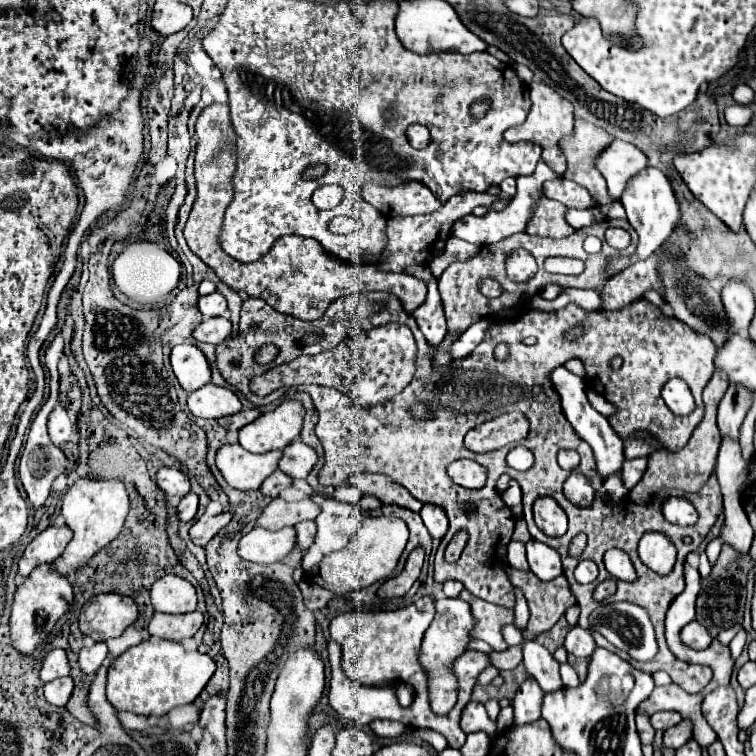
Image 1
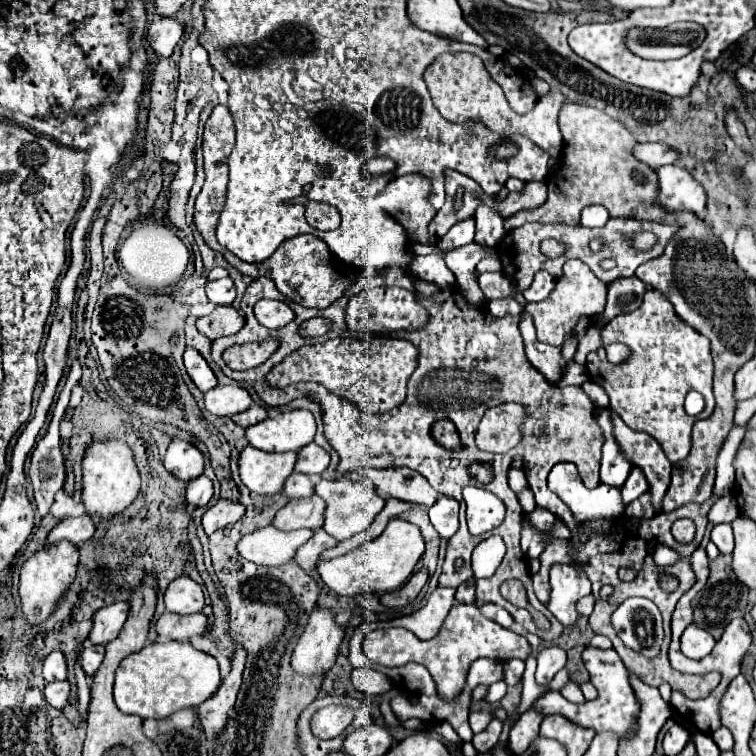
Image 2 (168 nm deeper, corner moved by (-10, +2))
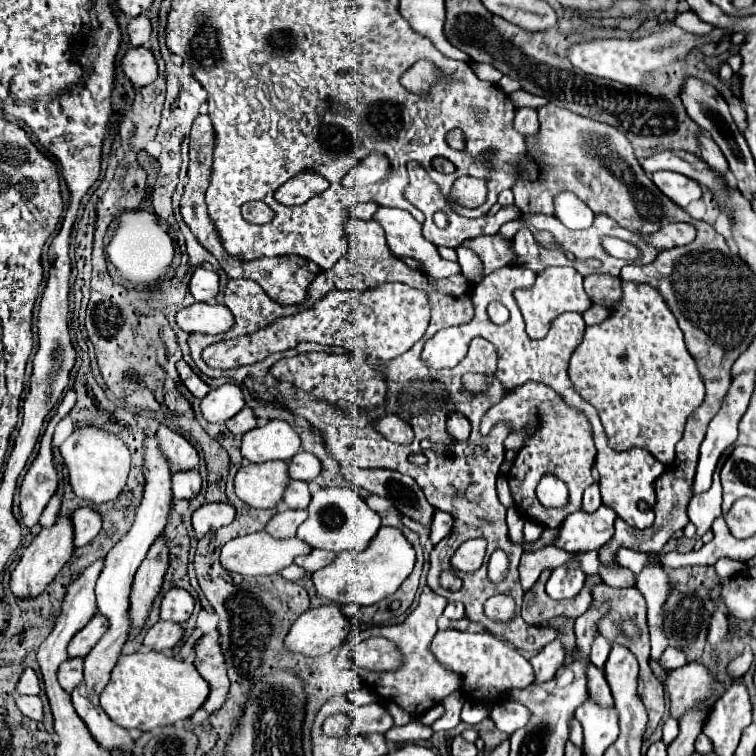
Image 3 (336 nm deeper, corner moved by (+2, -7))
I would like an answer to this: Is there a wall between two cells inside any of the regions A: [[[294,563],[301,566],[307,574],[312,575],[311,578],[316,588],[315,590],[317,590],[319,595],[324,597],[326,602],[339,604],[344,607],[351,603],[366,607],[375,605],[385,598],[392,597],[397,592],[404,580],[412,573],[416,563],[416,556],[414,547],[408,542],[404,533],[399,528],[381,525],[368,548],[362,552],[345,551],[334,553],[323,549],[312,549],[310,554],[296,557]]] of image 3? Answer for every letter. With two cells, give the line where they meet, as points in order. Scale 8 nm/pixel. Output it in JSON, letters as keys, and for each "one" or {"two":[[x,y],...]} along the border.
{"A":{"two":[[337,553],[330,563],[320,567],[311,574]]}}

